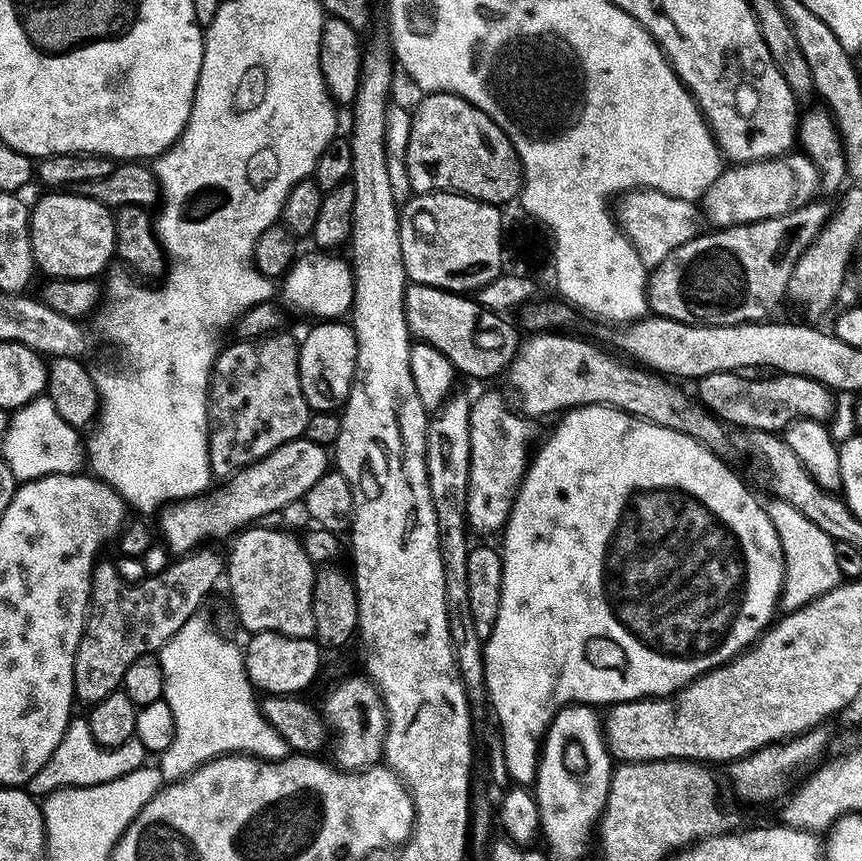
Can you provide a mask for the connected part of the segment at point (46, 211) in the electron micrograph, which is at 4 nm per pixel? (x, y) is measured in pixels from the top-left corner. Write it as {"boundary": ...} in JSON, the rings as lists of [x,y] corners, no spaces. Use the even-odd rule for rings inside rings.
{"boundary":[[[76,192],[47,193],[31,211],[32,249],[37,267],[41,273],[58,280],[90,280],[99,268],[104,268],[108,260],[115,261],[116,255],[116,218],[98,202]]]}

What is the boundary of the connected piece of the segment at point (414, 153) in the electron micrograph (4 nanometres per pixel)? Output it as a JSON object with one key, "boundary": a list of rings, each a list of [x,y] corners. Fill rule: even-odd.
{"boundary":[[[433,92],[423,99],[412,112],[410,130],[408,169],[413,193],[457,192],[497,206],[519,201],[524,167],[504,129],[460,96]]]}

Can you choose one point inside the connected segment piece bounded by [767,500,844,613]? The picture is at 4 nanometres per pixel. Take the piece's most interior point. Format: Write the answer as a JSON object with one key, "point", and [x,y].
{"point":[812,563]}

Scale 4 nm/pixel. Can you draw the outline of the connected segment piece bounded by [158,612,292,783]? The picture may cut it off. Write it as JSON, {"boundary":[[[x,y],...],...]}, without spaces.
{"boundary":[[[201,612],[196,615],[194,618],[186,622],[186,626],[179,631],[179,634],[175,636],[174,639],[167,644],[167,646],[161,649],[159,653],[160,660],[160,673],[164,677],[164,690],[162,693],[163,699],[169,705],[169,708],[173,712],[173,720],[175,724],[175,736],[173,743],[170,748],[168,748],[162,755],[159,761],[158,767],[160,772],[163,774],[165,781],[167,783],[179,783],[184,778],[192,775],[198,769],[203,768],[205,765],[209,764],[212,760],[218,760],[223,756],[230,755],[253,755],[257,759],[269,760],[272,763],[276,763],[280,760],[286,760],[291,756],[291,748],[284,740],[284,738],[279,734],[279,732],[272,727],[267,718],[261,712],[261,703],[259,702],[257,691],[253,687],[251,680],[248,678],[248,672],[245,669],[245,660],[243,649],[238,645],[234,644],[230,640],[226,640],[216,628],[215,624],[212,622],[211,618],[207,615],[206,612]]]}

